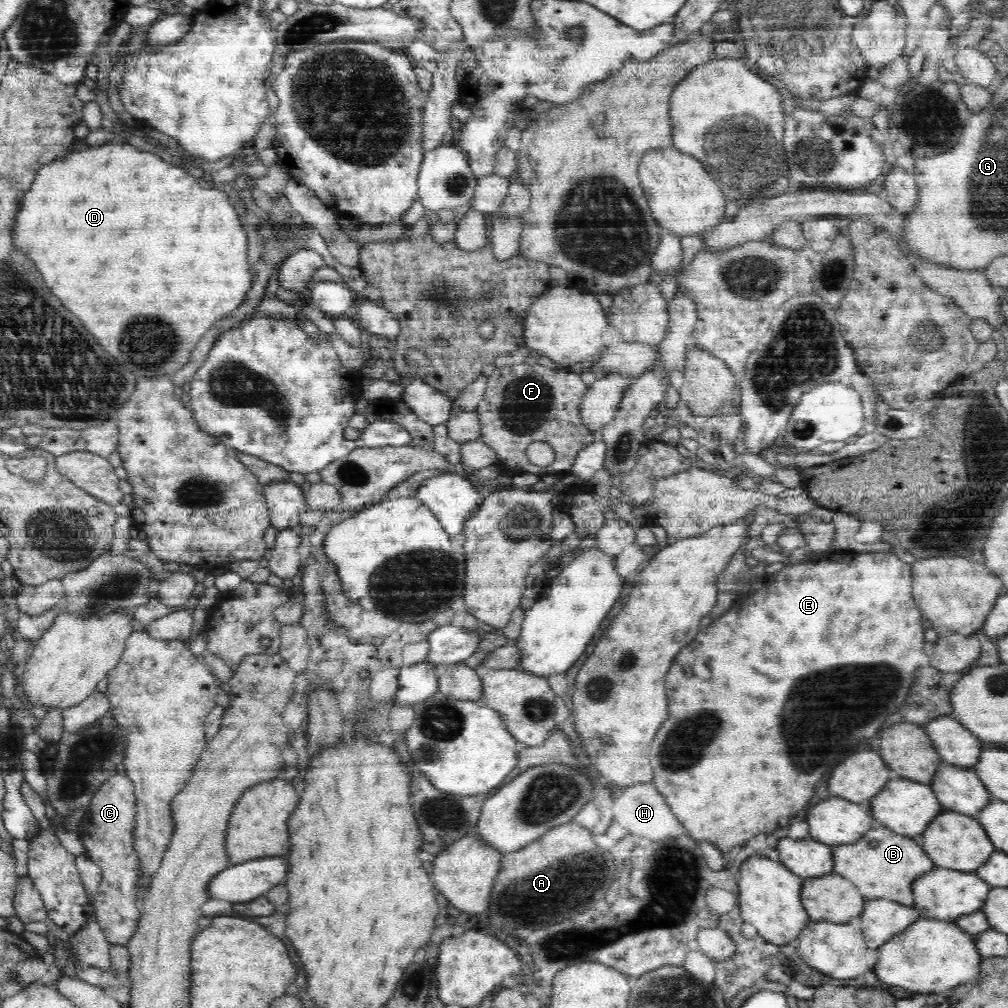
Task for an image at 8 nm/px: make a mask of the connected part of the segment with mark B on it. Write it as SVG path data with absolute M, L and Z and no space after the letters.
M875 824L874 828L857 841L835 846L832 872L854 882L860 895L867 900L886 898L910 906L914 900L910 892L914 880L936 867L918 844L919 839L896 834L884 825Z

